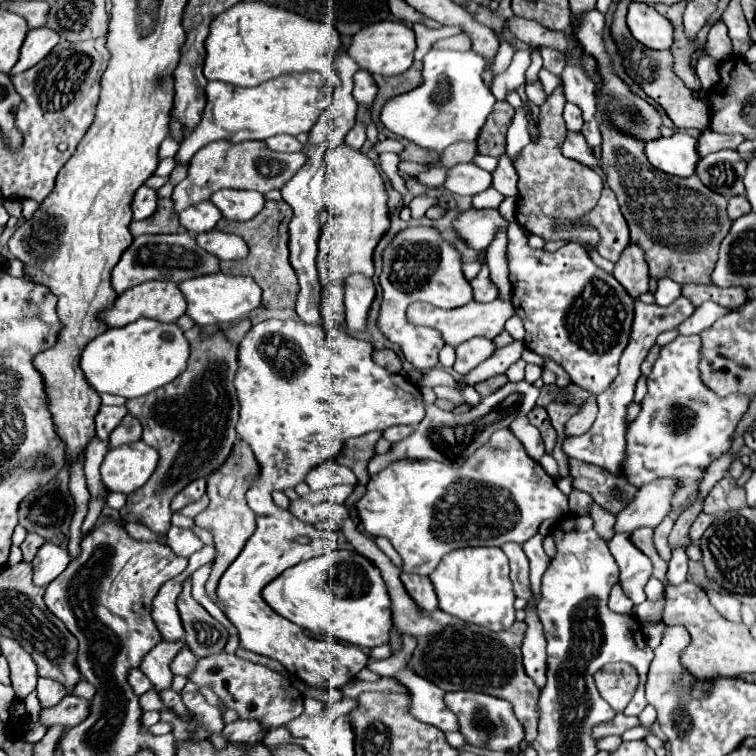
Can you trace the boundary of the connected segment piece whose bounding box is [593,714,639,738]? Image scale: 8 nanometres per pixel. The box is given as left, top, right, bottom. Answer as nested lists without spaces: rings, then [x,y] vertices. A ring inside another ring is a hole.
[[[617,714],[613,720],[593,726],[593,738],[605,738],[605,736],[611,736],[611,734],[621,736],[625,730],[629,730],[629,728],[633,728],[633,726],[637,726],[637,724],[639,724],[639,720],[637,720],[635,716]]]

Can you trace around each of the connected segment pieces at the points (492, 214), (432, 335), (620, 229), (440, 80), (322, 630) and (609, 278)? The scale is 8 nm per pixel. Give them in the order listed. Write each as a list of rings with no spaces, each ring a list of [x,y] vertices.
[[[463,210],[453,220],[453,232],[473,250],[485,250],[497,228],[507,224],[497,210]]]
[[[415,226],[399,232],[399,236],[391,242],[391,246],[383,252],[383,272],[381,272],[381,286],[383,286],[383,304],[379,314],[379,328],[381,332],[395,342],[403,356],[417,368],[417,370],[431,370],[439,364],[439,350],[445,346],[441,334],[431,328],[413,326],[407,322],[407,308],[413,302],[431,302],[443,308],[463,306],[473,300],[473,288],[465,280],[461,272],[461,258],[457,250],[443,242],[435,228]]]
[[[609,186],[603,188],[597,206],[587,216],[587,222],[599,230],[599,254],[611,262],[617,262],[623,250],[629,246],[629,228]]]
[[[431,48],[425,56],[423,84],[407,96],[391,98],[381,110],[381,122],[393,134],[415,142],[417,146],[443,152],[449,144],[461,140],[477,140],[489,112],[493,110],[495,96],[485,86],[481,74],[485,72],[485,58],[477,52],[455,52]]]
[[[333,550],[329,554],[305,560],[295,568],[289,568],[269,586],[265,586],[263,594],[265,594],[263,598],[275,612],[279,612],[281,616],[285,616],[295,624],[301,624],[301,628],[313,634],[329,634],[337,640],[343,640],[359,648],[375,648],[387,644],[393,630],[391,600],[387,598],[387,586],[381,578],[381,572],[371,560],[351,550]]]
[[[513,222],[507,228],[509,246],[509,280],[513,284],[513,306],[517,316],[523,320],[525,326],[525,344],[529,350],[537,352],[539,356],[549,356],[557,364],[561,364],[571,380],[591,392],[593,396],[605,392],[609,384],[617,376],[617,366],[621,352],[629,342],[631,322],[633,322],[633,298],[625,292],[625,288],[613,278],[613,274],[601,270],[585,252],[581,244],[569,242],[555,252],[535,250],[525,240],[525,230],[521,224]]]

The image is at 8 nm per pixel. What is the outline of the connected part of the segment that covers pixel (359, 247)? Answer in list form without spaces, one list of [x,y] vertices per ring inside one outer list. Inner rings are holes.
[[[345,142],[329,148],[325,152],[325,206],[331,212],[331,220],[319,238],[319,256],[317,256],[317,272],[321,282],[321,326],[329,336],[339,330],[347,330],[345,324],[345,278],[351,274],[363,274],[373,278],[373,252],[379,240],[389,230],[389,206],[385,182],[375,166],[375,162],[363,154],[347,146]]]

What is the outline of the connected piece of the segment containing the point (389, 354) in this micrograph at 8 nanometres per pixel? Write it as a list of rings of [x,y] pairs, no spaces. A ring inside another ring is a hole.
[[[375,350],[373,352],[373,360],[379,366],[383,366],[383,368],[387,368],[391,372],[399,372],[401,370],[401,360],[393,350]]]

